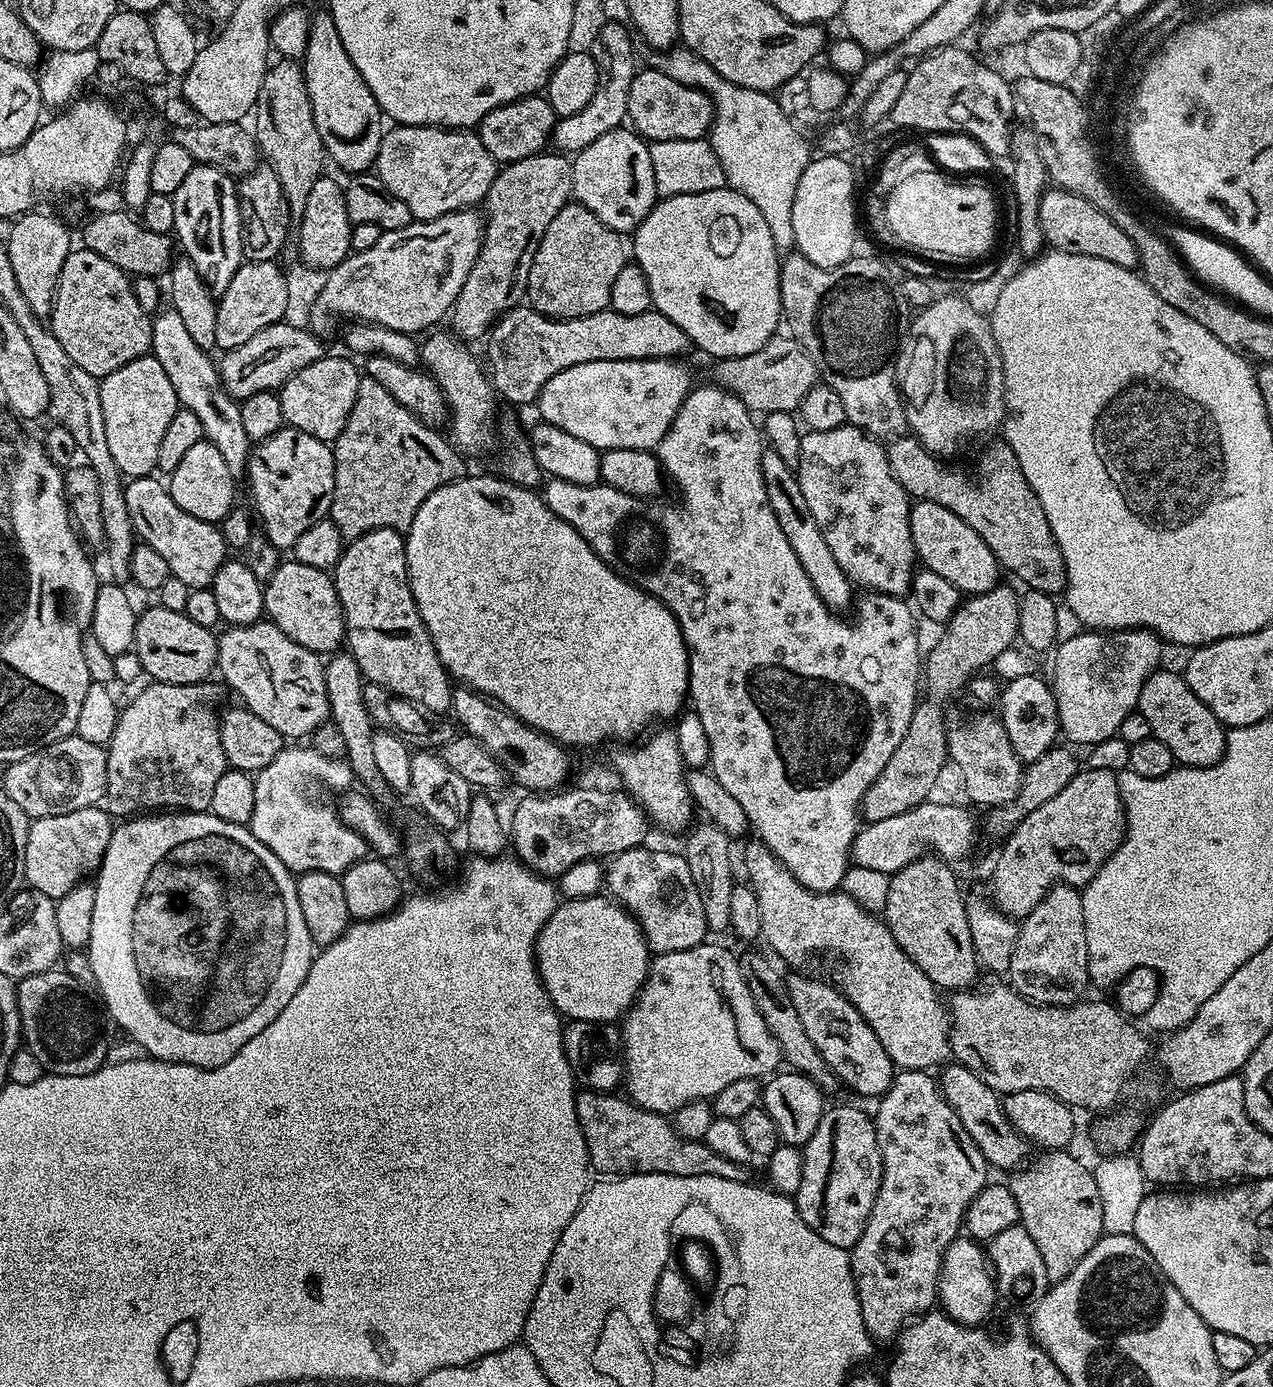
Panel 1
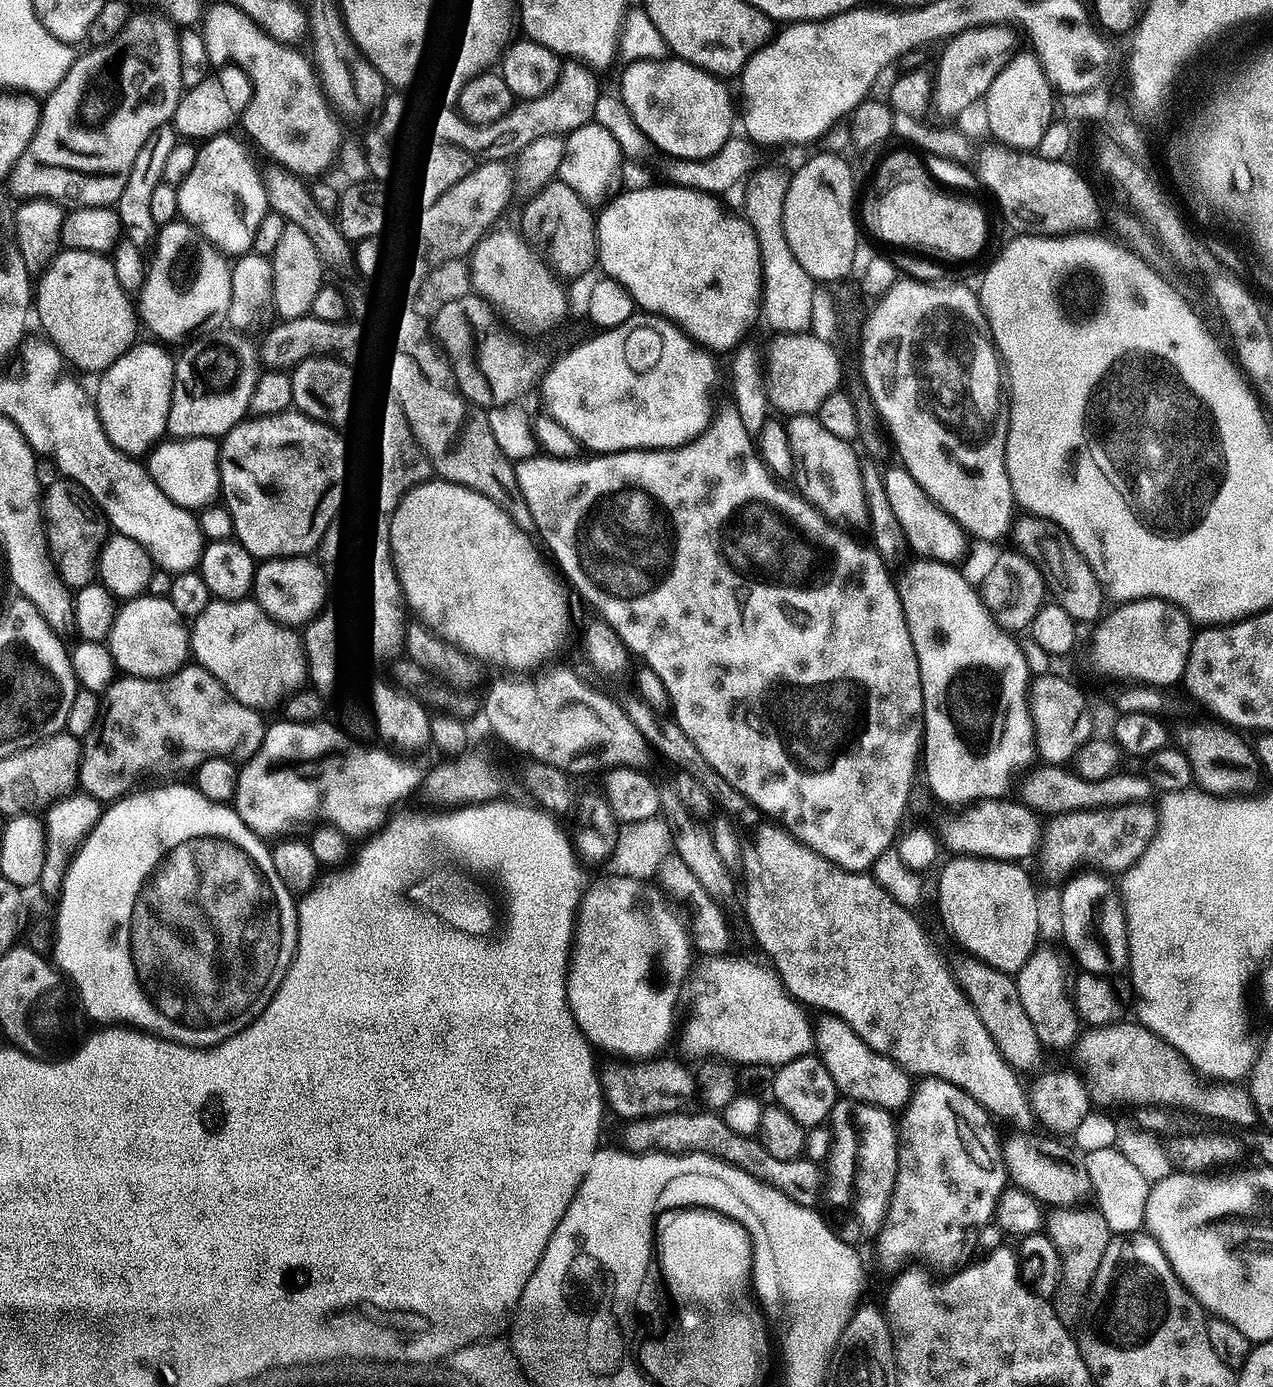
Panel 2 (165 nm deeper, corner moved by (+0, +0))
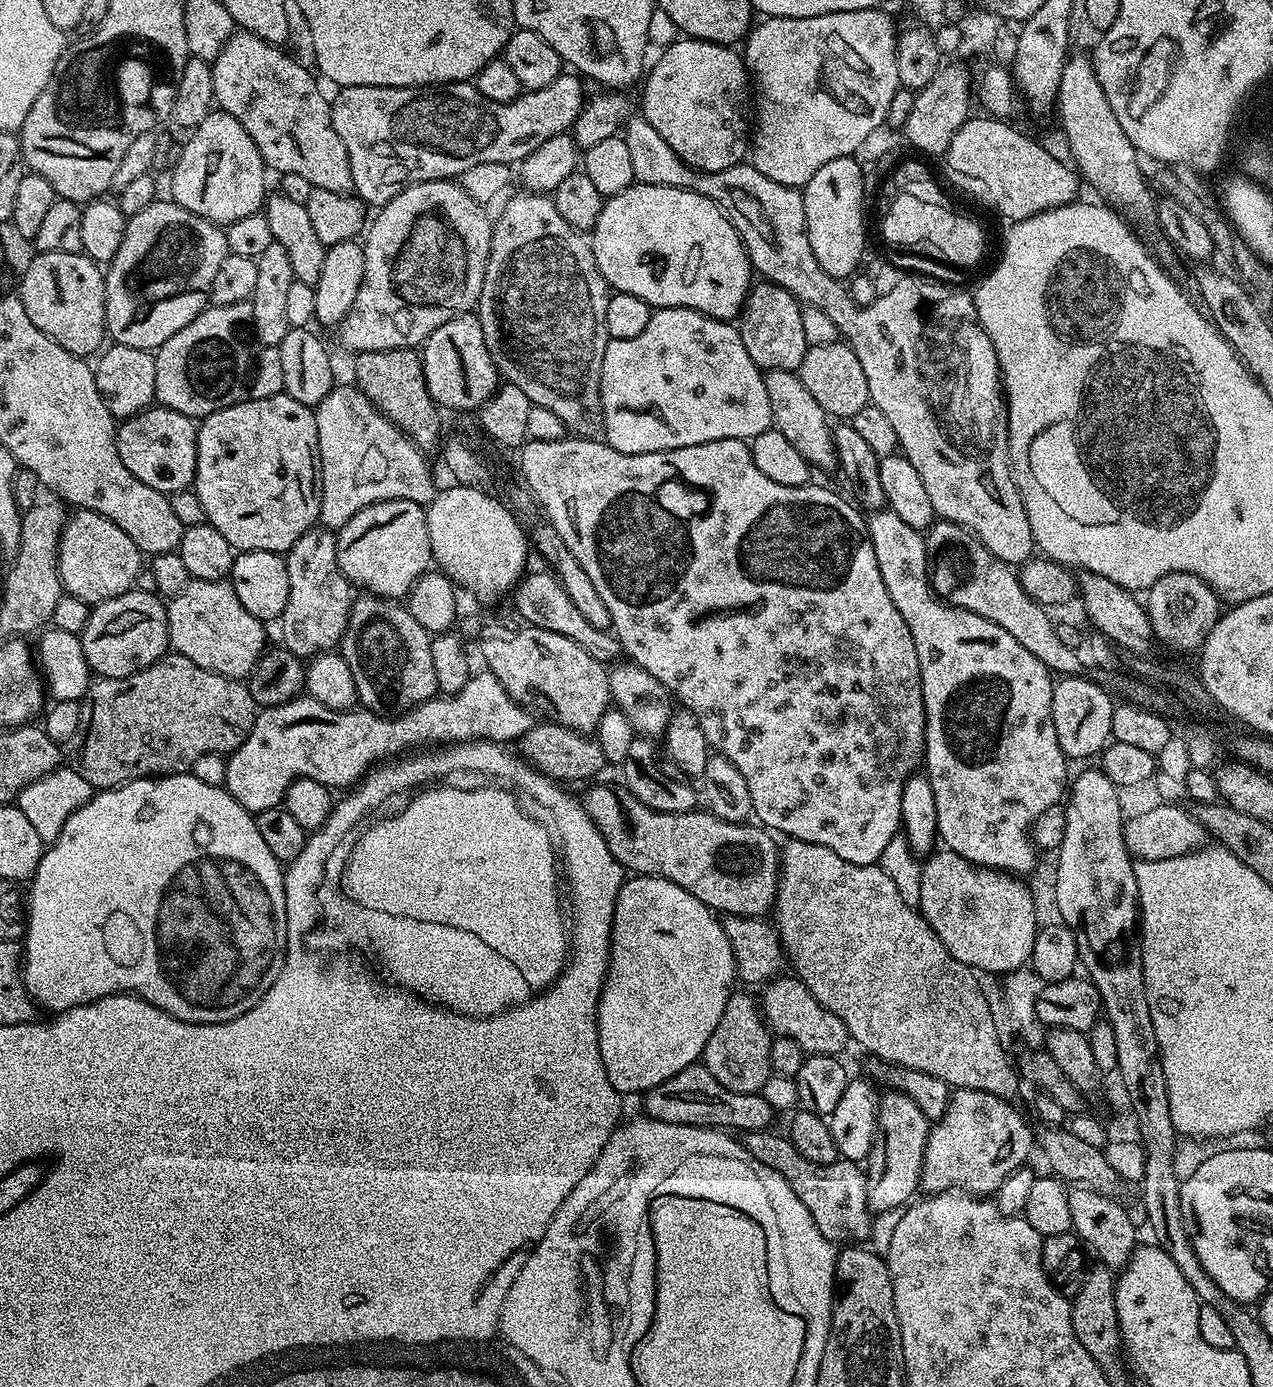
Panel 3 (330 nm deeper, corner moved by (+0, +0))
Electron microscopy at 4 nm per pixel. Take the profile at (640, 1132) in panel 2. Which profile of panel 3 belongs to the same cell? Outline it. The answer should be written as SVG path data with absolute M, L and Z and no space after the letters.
M774 1131L743 1133L744 1150L749 1151L764 1166L770 1166L770 1170L786 1178L790 1190L794 1190L794 1194L798 1194L798 1202L802 1202L802 1206L810 1210L818 1230L822 1230L827 1240L847 1242L852 1246L867 1241L872 1234L874 1216L868 1207L868 1177L865 1169L859 1163L843 1158L836 1159L833 1164L810 1162L810 1158L802 1158L802 1154L794 1150L787 1135L780 1133L779 1136Z

